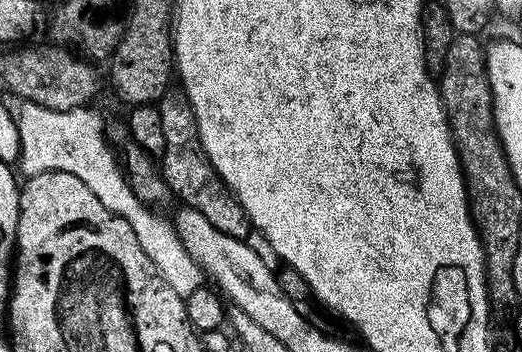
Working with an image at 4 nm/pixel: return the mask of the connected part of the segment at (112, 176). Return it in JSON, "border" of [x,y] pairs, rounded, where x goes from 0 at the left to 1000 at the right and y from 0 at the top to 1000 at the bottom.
{"border":[[[46,290],[31,335],[31,361],[38,378],[36,491],[46,500],[79,494],[90,483],[134,489],[211,591],[234,625],[257,648],[257,670],[264,670],[264,693],[287,727],[287,739],[303,761],[303,773],[341,830],[345,847],[360,847],[372,818],[393,810],[395,781],[383,753],[356,716],[349,682],[337,665],[331,634],[314,619],[297,619],[285,588],[270,574],[268,560],[253,543],[239,486],[215,452],[215,426],[199,395],[199,347],[172,307],[149,313],[98,313],[63,290]]]}

